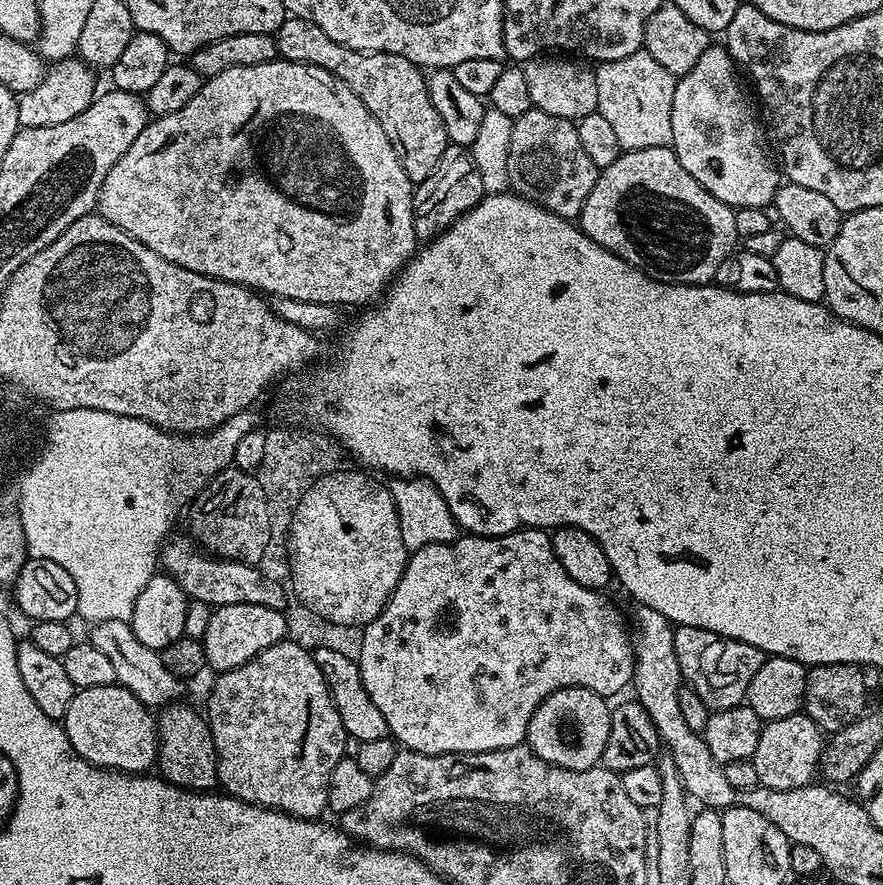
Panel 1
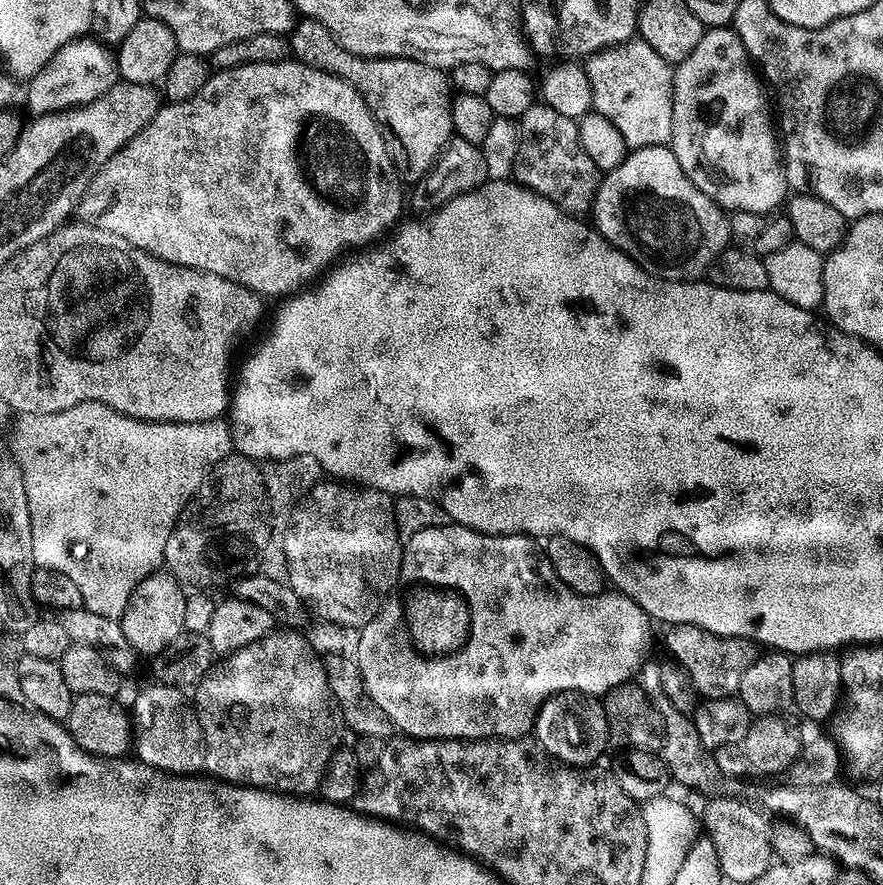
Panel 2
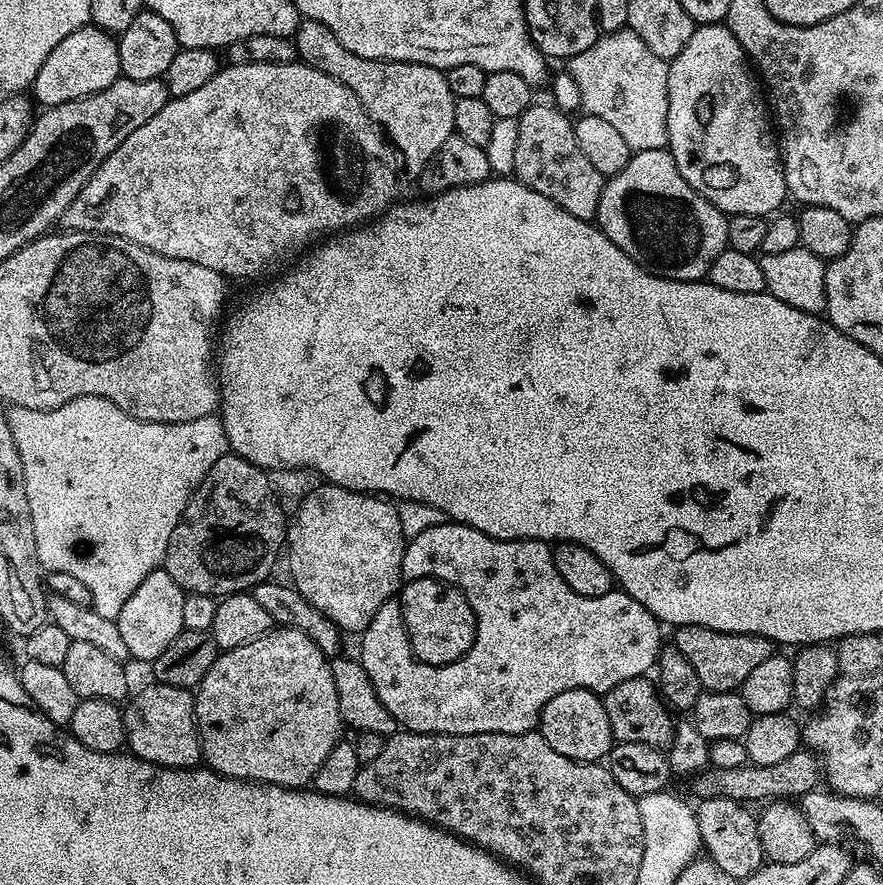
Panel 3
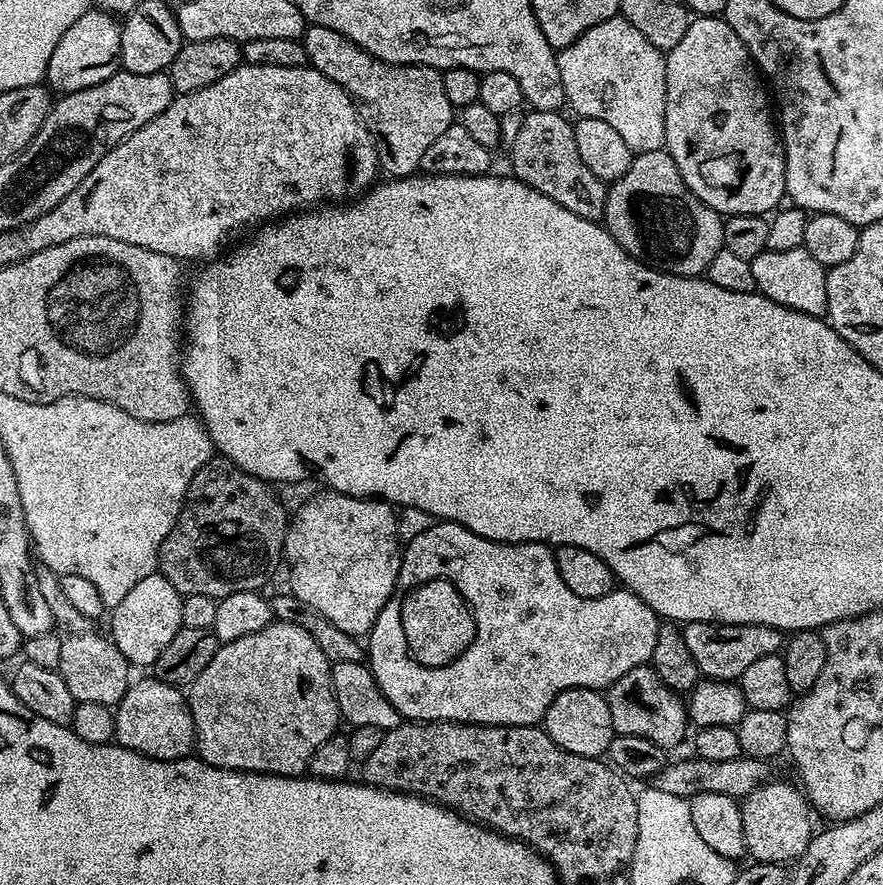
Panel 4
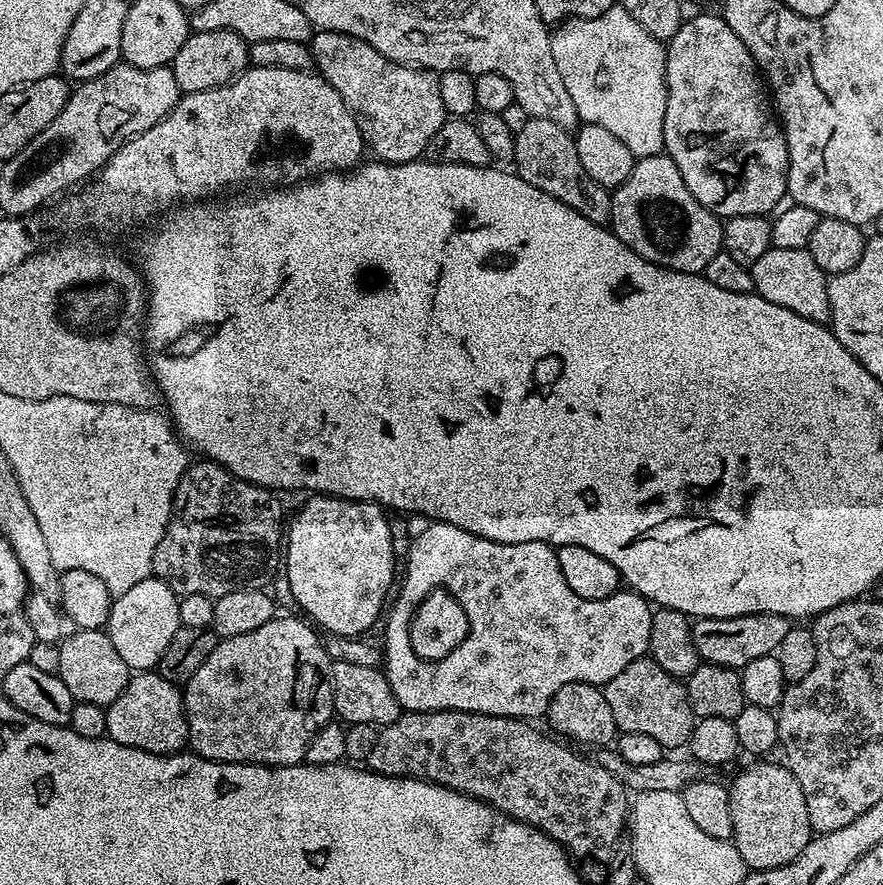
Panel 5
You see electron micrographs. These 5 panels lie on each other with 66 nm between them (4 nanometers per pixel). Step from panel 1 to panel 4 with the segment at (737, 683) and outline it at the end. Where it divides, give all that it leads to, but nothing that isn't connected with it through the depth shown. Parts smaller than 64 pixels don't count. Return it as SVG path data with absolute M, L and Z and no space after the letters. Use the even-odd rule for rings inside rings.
M690 622L683 625L686 650L698 666L701 677L709 680L739 681L742 674L758 658L777 655L783 649L785 637L776 628L757 624L711 624Z

